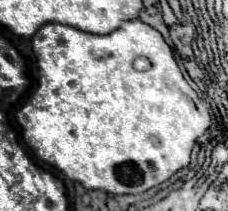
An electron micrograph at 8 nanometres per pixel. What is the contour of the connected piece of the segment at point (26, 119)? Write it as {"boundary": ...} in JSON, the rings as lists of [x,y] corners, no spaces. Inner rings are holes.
{"boundary":[[[130,20],[128,28],[118,28],[110,34],[104,34],[104,36],[82,32],[82,30],[66,26],[66,24],[46,24],[32,37],[32,48],[34,54],[38,54],[38,74],[40,74],[38,76],[38,88],[34,90],[30,100],[16,112],[16,122],[22,128],[22,140],[32,148],[32,152],[40,160],[52,164],[54,168],[64,172],[70,180],[80,182],[86,190],[104,190],[108,194],[142,194],[148,188],[152,188],[160,182],[166,182],[172,174],[176,174],[180,168],[186,168],[190,164],[190,152],[196,144],[196,138],[200,138],[208,130],[208,126],[212,122],[212,114],[210,114],[210,108],[198,98],[198,94],[184,80],[184,76],[182,76],[182,72],[174,60],[172,48],[164,42],[164,38],[158,30],[144,24],[142,20]],[[140,56],[146,56],[152,62],[150,70],[146,70],[146,72],[134,70],[132,62]]]}

